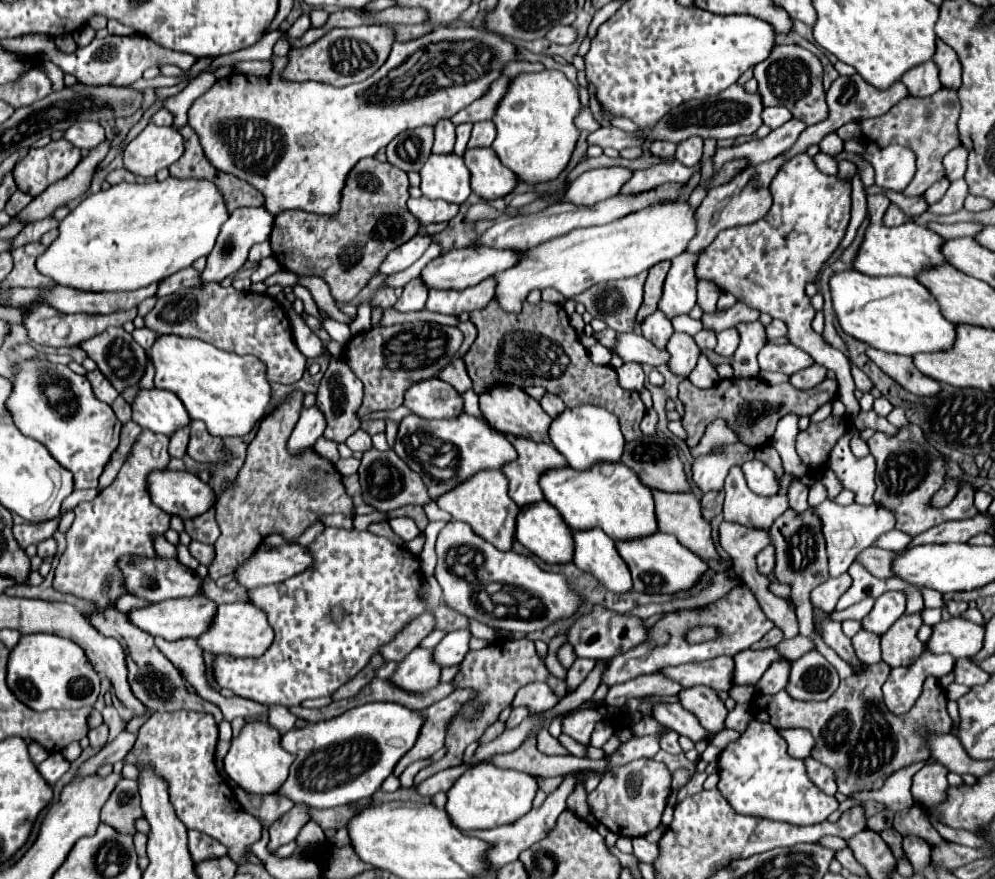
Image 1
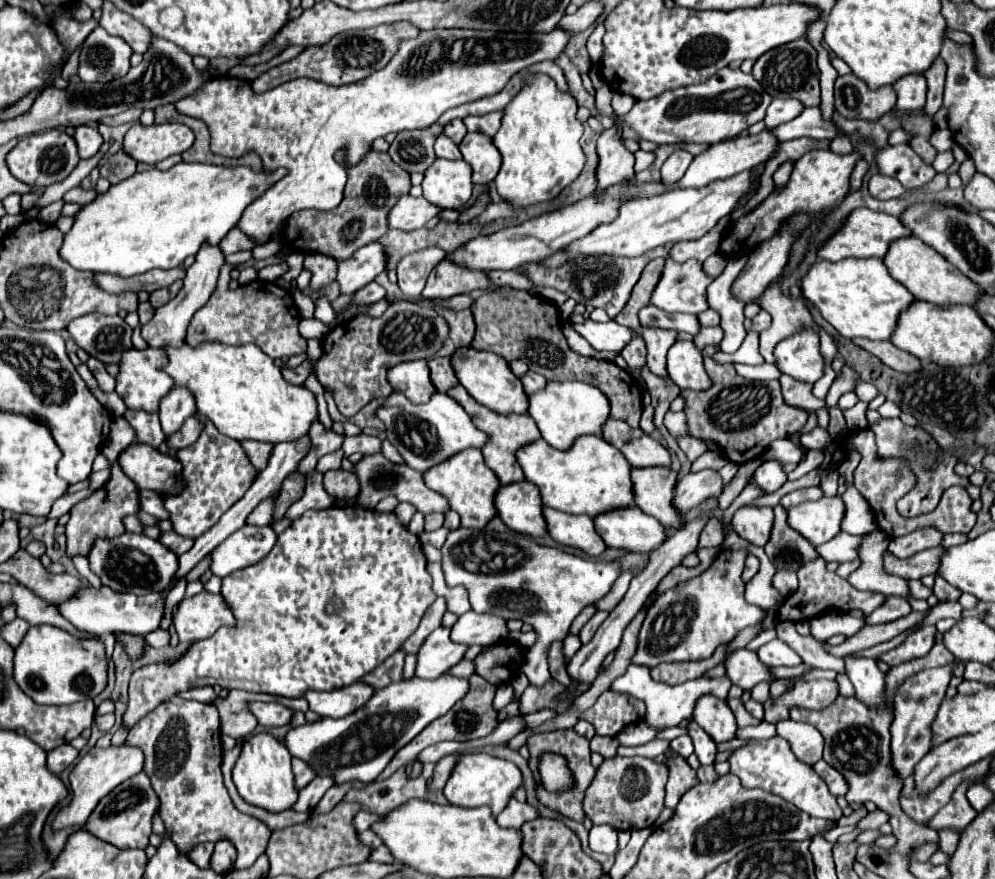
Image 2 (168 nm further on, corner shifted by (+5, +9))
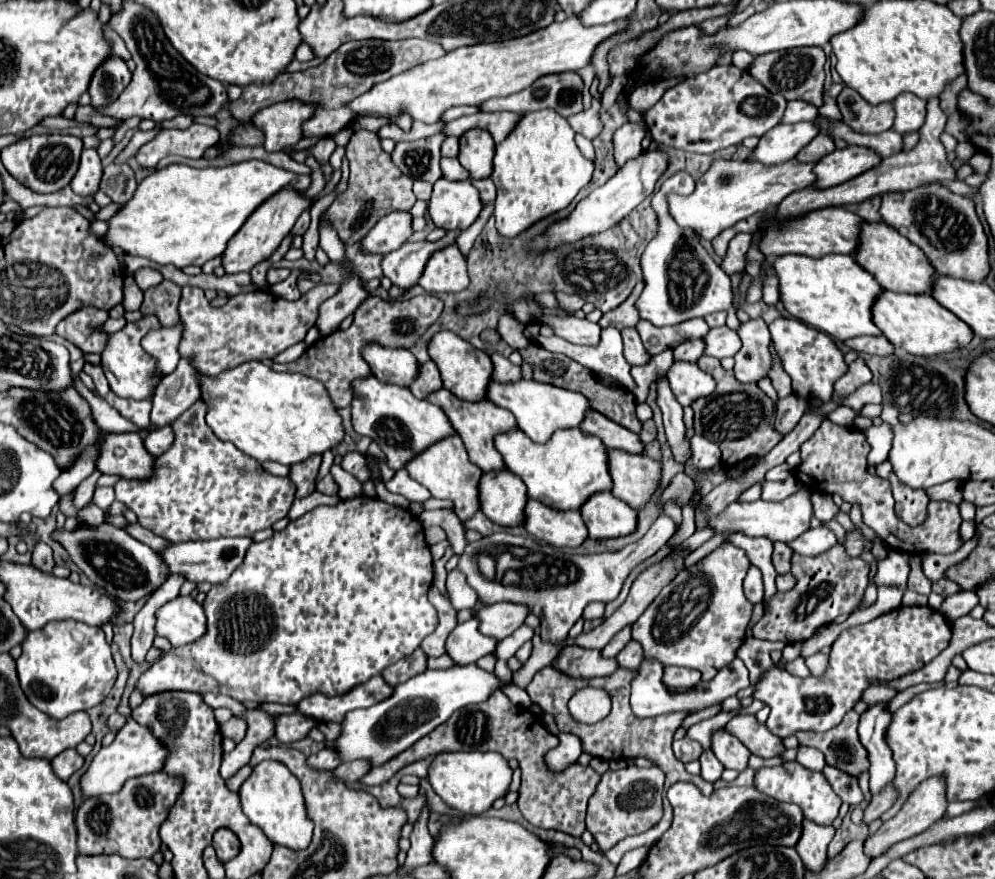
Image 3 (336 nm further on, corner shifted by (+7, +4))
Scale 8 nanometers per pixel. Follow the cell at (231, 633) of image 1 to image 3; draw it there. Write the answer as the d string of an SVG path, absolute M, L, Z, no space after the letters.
M176 597L158 611L156 635L166 637L172 647L182 647L206 633L206 615L194 597Z

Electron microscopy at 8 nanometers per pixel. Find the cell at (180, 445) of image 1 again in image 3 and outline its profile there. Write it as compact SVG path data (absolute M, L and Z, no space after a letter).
M180 359L174 373L162 377L152 397L152 423L166 427L178 419L188 407L200 399L200 389L196 381L198 371L188 359Z

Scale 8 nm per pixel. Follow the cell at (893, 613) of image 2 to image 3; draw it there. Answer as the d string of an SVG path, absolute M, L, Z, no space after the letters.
M898 607L870 623L846 629L832 645L830 667L822 677L798 679L778 667L764 671L754 685L754 699L768 703L772 709L765 725L778 737L788 737L800 729L828 731L860 699L868 679L896 679L924 667L948 647L950 635L950 625L938 611L930 607Z

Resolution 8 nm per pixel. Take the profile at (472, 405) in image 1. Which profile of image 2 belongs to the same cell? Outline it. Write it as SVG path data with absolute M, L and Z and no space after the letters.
M454 386L446 392L450 398L454 398L456 402L460 402L460 406L470 414L472 422L478 426L478 430L486 432L488 440L486 444L482 446L482 456L484 456L484 462L496 472L500 484L510 484L510 482L520 482L524 480L524 474L516 462L516 456L514 456L514 450L518 450L520 446L526 446L530 444L532 440L538 440L540 438L540 432L536 428L536 424L532 422L532 418L528 418L528 414L496 414L492 410L488 410L486 406L478 404L472 396L468 396L468 392L464 390L464 386Z

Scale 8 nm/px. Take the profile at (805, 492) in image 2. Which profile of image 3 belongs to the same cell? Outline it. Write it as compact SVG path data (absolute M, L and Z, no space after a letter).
M812 493L812 505L814 505L816 519L820 519L820 521L830 521L834 517L834 513L838 511L838 507L832 501L832 495Z

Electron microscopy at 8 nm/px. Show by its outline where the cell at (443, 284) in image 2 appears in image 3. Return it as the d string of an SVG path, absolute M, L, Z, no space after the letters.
M456 245L436 251L418 283L428 293L460 293L470 285L466 273L466 259L460 255Z

